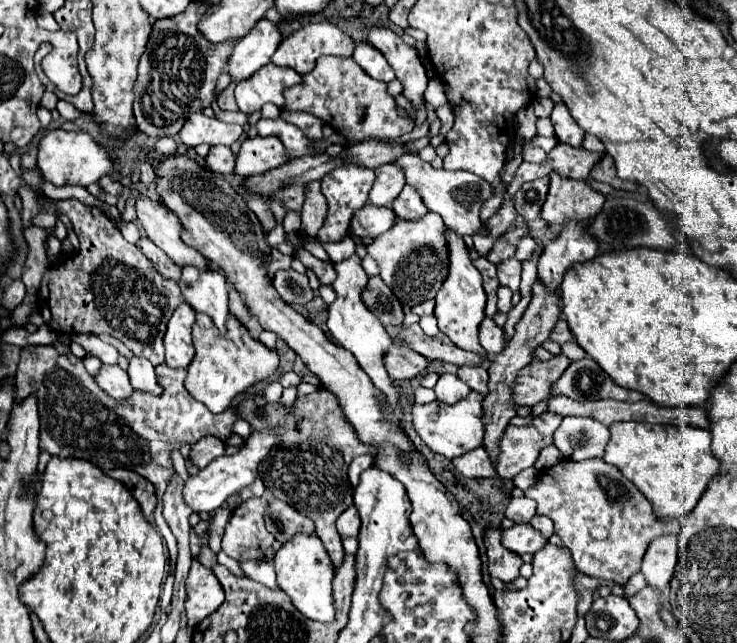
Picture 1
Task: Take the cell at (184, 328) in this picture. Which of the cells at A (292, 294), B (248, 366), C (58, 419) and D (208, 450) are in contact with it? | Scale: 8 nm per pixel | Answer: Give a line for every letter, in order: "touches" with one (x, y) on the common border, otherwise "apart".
A: apart
B: touches (192, 340)
C: touches (173, 368)
D: apart

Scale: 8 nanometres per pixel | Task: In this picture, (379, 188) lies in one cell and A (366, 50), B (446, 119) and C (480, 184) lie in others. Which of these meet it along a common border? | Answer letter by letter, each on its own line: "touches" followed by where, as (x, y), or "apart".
A: apart
B: apart
C: touches (400, 170)

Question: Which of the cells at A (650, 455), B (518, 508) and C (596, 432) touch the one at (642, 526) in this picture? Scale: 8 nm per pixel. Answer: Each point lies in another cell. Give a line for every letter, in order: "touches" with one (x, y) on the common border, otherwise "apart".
A: touches (640, 490)
B: touches (534, 500)
C: touches (584, 459)

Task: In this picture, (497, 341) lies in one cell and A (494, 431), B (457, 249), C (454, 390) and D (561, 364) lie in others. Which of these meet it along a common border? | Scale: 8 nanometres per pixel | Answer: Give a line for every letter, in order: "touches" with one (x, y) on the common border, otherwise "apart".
A: touches (499, 352)
B: touches (479, 340)
C: apart
D: apart

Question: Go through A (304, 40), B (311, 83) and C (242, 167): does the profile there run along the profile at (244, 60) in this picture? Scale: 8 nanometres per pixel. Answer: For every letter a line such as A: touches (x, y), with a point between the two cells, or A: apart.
A: touches (275, 50)
B: apart
C: apart

